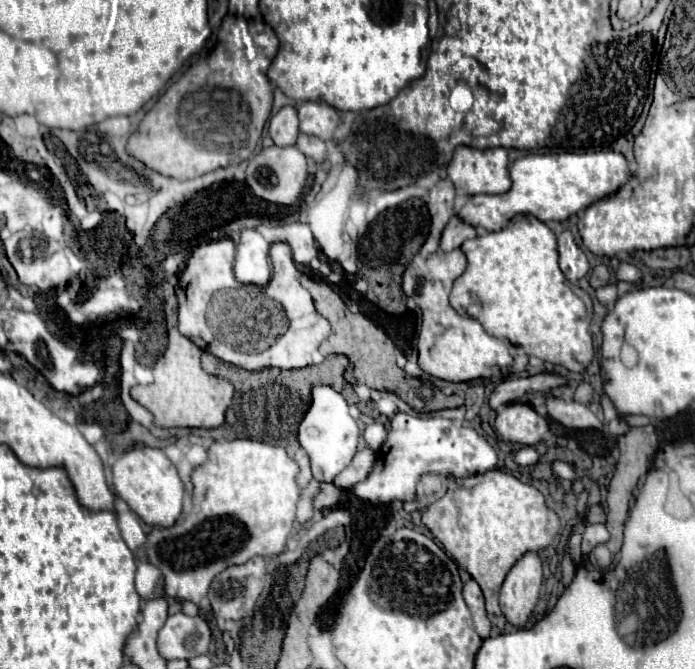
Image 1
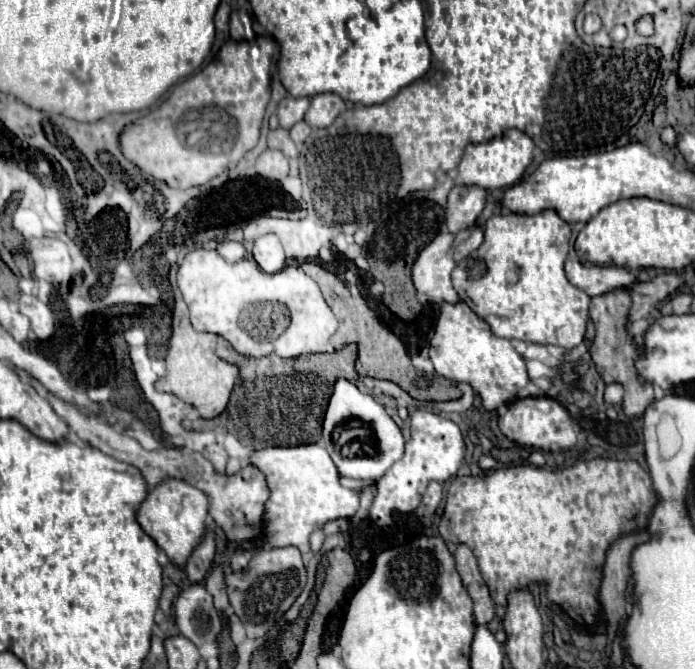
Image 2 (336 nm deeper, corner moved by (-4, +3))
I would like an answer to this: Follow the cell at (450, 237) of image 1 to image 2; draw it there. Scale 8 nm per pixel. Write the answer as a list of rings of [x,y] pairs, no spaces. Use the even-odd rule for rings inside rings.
[[[454,186],[448,194],[446,226],[450,232],[460,232],[472,226],[484,208],[486,190],[480,186]]]

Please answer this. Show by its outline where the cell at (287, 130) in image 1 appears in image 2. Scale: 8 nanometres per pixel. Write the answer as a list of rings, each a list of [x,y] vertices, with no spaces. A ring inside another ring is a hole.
[[[288,96],[284,98],[280,104],[278,104],[278,120],[280,120],[280,126],[282,128],[292,128],[296,122],[300,122],[306,114],[310,106],[310,100],[308,98],[294,98],[294,96]]]

